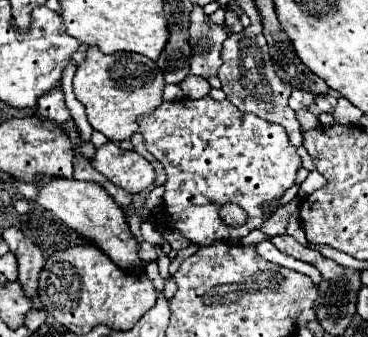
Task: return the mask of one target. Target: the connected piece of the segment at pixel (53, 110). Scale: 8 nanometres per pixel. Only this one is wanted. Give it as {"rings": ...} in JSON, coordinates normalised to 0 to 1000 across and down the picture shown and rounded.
{"rings":[[[149,261],[139,267],[139,279],[122,279],[117,291],[106,291],[101,303],[101,320],[106,320],[106,338],[128,356],[144,356],[155,362],[160,374],[193,350],[177,303],[171,303],[171,267],[166,261]]]}

